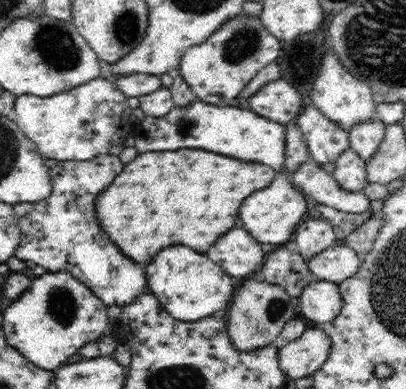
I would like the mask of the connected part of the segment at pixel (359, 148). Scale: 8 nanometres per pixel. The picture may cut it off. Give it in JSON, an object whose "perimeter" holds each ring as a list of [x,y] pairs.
{"perimeter":[[[377,117],[369,123],[359,123],[349,131],[350,149],[367,163],[379,149],[385,137],[385,124]]]}

